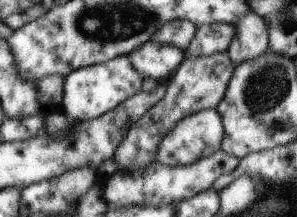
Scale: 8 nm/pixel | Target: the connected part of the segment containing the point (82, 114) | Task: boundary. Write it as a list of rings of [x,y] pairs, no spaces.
[[[126,55],[118,56],[104,64],[95,64],[72,71],[70,75],[64,77],[62,88],[63,113],[68,120],[77,123],[106,115],[118,104],[122,104],[127,98],[136,95],[142,90],[142,78]]]

